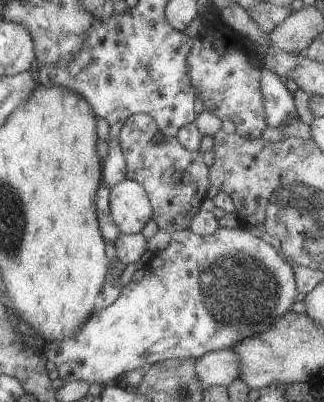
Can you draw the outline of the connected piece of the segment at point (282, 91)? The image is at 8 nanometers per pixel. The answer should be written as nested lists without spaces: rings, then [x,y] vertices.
[[[266,67],[261,69],[259,86],[267,126],[280,128],[282,124],[298,118],[292,94],[282,79]]]

